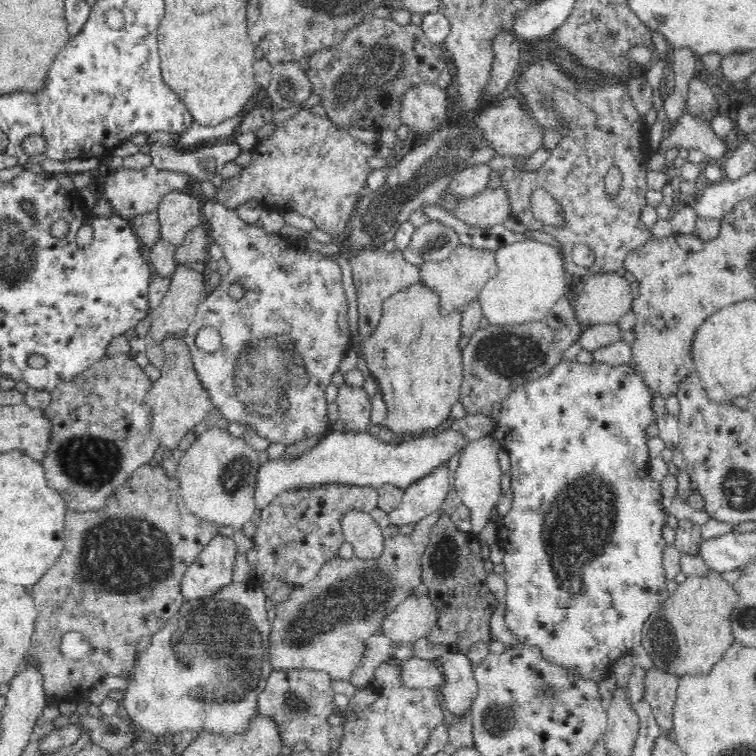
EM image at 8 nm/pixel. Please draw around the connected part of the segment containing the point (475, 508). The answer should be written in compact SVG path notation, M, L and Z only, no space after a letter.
M490 436L481 437L479 440L469 442L461 451L462 454L460 454L460 462L458 462L458 467L454 473L452 488L456 490L456 494L463 504L471 510L472 531L479 533L487 524L488 510L500 497L501 472L498 459L498 454L501 452L500 444Z

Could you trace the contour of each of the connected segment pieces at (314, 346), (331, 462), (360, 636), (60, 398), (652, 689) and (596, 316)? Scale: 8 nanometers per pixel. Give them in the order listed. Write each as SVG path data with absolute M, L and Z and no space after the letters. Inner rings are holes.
M209 200L201 209L201 212L203 219L210 224L208 235L215 244L222 247L223 258L225 258L230 265L229 271L232 282L238 284L238 286L244 290L244 295L239 300L230 297L228 292L222 292L222 298L212 300L209 298L204 299L204 302L200 303L198 307L198 312L191 320L190 326L188 326L183 334L192 353L196 373L198 373L198 377L200 377L204 389L212 395L212 401L214 401L215 407L220 409L220 412L229 423L246 424L247 428L252 427L252 429L257 430L259 434L269 437L271 442L276 441L288 443L288 445L290 445L297 440L315 435L319 431L326 432L330 424L327 420L325 389L327 385L331 383L331 377L338 371L338 365L343 353L350 348L351 344L346 316L347 302L344 288L342 287L340 267L338 267L336 258L332 260L332 258L329 258L326 254L322 254L322 252L316 250L301 250L300 247L298 247L298 242L291 242L282 237L282 235L279 235L279 233L269 233L263 227L256 227L253 224L248 224L238 216L235 209L231 209L222 201ZM204 326L214 328L214 330L218 330L218 334L220 334L221 344L218 350L214 350L214 352L205 352L196 345L196 334L198 334L198 330L204 328Z
M452 429L440 432L421 432L414 434L412 440L402 442L384 442L382 438L370 434L366 431L340 431L329 430L322 437L316 446L312 446L310 450L302 452L300 456L287 456L286 453L280 458L272 458L266 460L258 467L256 472L256 484L254 484L254 498L257 509L262 510L265 506L272 502L279 494L292 491L303 491L316 489L328 485L352 485L361 488L380 488L383 485L394 485L398 488L408 488L414 482L424 476L426 472L432 469L441 460L448 460L456 454L466 443L462 436Z
M336 554L328 558L310 582L295 585L284 602L275 604L275 616L269 636L269 658L273 668L308 669L326 673L330 680L347 680L366 656L368 639L383 634L383 624L403 601L404 590L396 586L394 574L368 566L366 558L354 554L350 559Z
M116 353L101 358L84 373L78 374L67 382L58 384L51 391L46 412L52 420L52 446L42 460L48 486L60 491L71 511L88 511L105 503L105 499L142 464L153 463L158 448L163 448L152 433L153 413L145 402L145 394L151 388L146 372L129 354Z
M655 665L644 674L643 698L650 703L663 735L672 728L672 706L679 678L680 674L664 672Z
M623 271L590 273L574 294L574 307L581 324L618 323L631 310L632 286Z

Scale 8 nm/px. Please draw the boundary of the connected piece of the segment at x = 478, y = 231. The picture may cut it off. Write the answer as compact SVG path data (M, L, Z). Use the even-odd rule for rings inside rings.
M435 203L424 204L421 209L431 221L440 221L454 229L462 245L471 245L474 248L488 248L488 250L497 251L505 245L528 239L525 233L508 230L503 224L486 227L469 225L457 216L444 212Z

